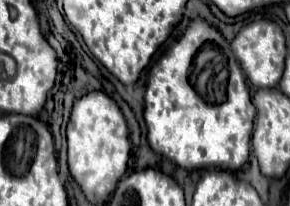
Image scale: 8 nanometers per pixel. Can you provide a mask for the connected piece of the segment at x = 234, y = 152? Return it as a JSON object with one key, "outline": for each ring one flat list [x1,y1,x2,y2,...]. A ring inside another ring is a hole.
{"outline":[[201,18,193,20,185,34,171,46,171,50,149,70,149,82,145,90,145,122,151,148,187,170,223,168,227,172,237,172,251,154,253,120,255,106,251,102,249,86,229,48,229,42,225,42,225,38],[207,42,219,46,229,62,229,82,225,88,227,100,215,106,207,104,189,84,189,66,193,56]]}

